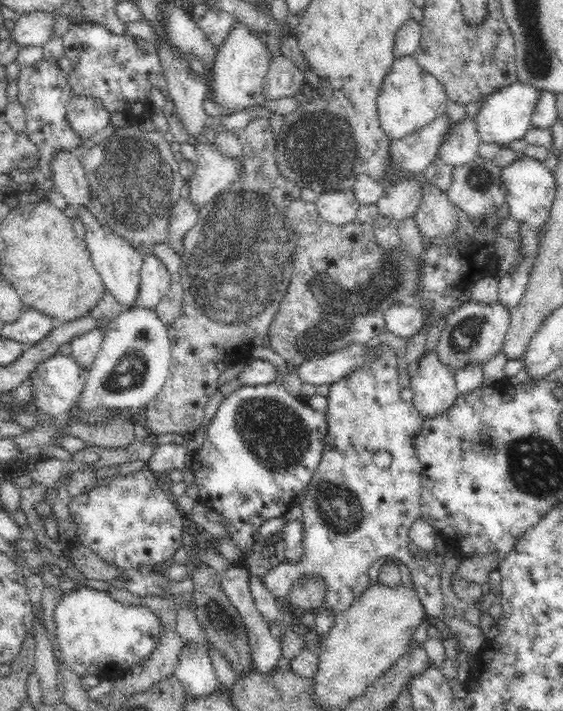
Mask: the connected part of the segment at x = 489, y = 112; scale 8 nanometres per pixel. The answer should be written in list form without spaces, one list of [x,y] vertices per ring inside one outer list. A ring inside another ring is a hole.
[[[518,80],[514,84],[500,87],[498,91],[488,95],[475,119],[476,129],[481,142],[505,146],[512,140],[520,140],[520,138],[524,137],[531,128],[530,122],[535,112],[540,91],[542,90]]]

